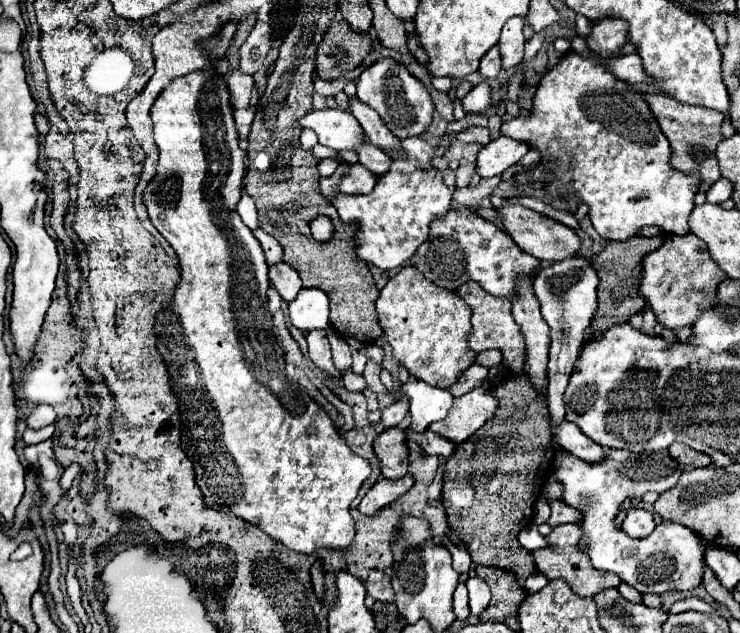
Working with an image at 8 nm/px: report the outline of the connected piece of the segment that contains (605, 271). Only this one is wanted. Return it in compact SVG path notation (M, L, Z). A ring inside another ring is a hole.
M638 235L626 241L610 241L606 249L590 261L600 277L600 283L598 283L598 309L588 327L588 337L600 335L618 323L628 323L632 313L640 313L646 307L644 299L636 295L638 283L640 283L640 259L648 251L654 251L656 247L660 247L660 243L662 243L662 237L638 237Z

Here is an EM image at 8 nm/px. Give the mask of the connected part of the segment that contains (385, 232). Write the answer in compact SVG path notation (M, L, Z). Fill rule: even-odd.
M420 137L404 139L400 145L404 149L404 155L392 155L392 169L388 175L378 179L372 193L340 193L332 201L342 221L358 221L358 257L380 269L394 269L404 265L428 237L428 225L436 217L442 217L450 209L452 201L452 191L442 183L442 173L432 165L434 157L440 157L440 149L430 147ZM424 167L428 167L432 175L424 175Z

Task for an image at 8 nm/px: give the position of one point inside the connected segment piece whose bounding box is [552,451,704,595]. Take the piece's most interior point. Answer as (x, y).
(670, 557)

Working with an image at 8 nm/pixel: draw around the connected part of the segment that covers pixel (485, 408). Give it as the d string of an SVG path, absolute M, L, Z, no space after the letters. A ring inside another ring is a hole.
M474 389L462 397L454 399L454 405L444 421L432 423L428 429L450 439L452 443L464 443L472 433L476 433L488 417L494 415L498 403L486 389Z

